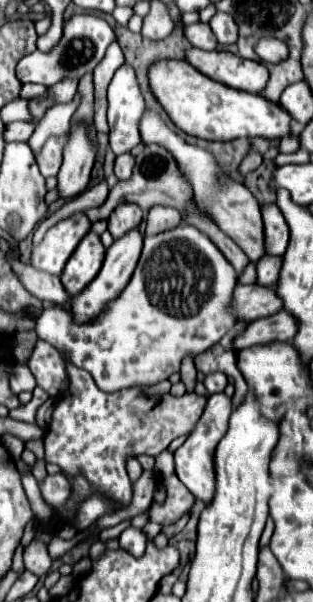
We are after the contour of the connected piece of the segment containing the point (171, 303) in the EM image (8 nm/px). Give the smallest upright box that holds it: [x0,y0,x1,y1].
[37,223,237,391]

